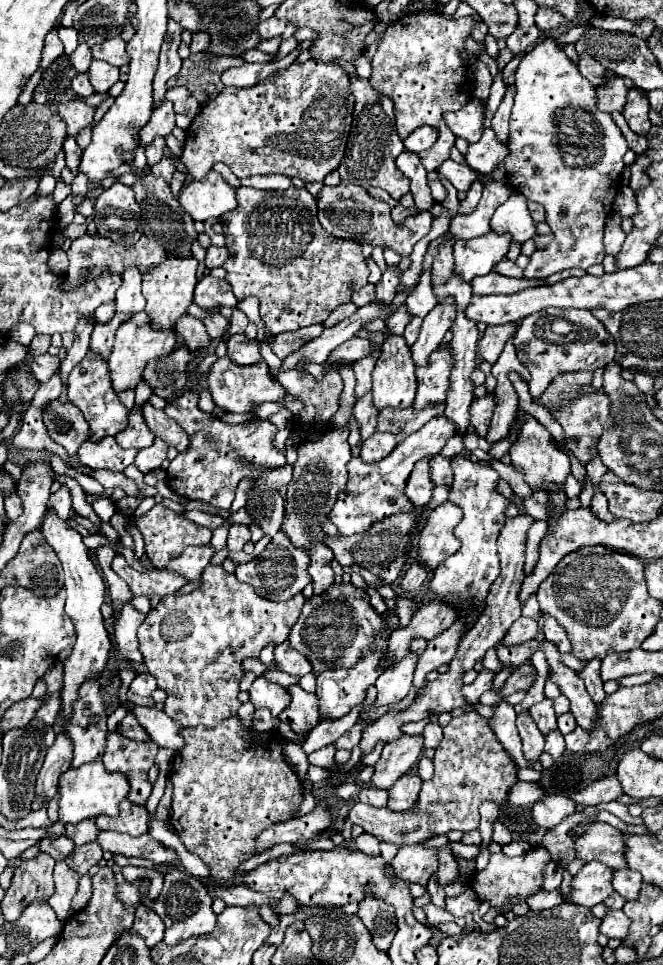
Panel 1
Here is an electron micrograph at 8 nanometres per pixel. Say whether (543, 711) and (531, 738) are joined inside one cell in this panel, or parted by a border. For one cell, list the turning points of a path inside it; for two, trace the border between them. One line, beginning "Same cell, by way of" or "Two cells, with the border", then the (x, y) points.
Two cells, with the border (528, 711), (530, 713), (530, 716), (532, 716), (532, 718), (534, 719), (536, 726), (539, 728), (539, 731), (543, 735), (545, 735)

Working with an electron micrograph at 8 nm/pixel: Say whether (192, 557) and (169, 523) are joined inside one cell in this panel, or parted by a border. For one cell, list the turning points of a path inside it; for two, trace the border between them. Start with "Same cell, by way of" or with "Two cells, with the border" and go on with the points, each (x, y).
Two cells, with the border (165, 569), (165, 567), (168, 567), (169, 561), (180, 556), (180, 554), (184, 552), (184, 550), (187, 547), (210, 545)

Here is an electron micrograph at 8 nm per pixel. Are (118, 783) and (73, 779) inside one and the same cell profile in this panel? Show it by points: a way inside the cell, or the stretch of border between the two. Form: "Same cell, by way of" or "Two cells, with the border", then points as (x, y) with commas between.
Same cell, by way of (95, 782)

